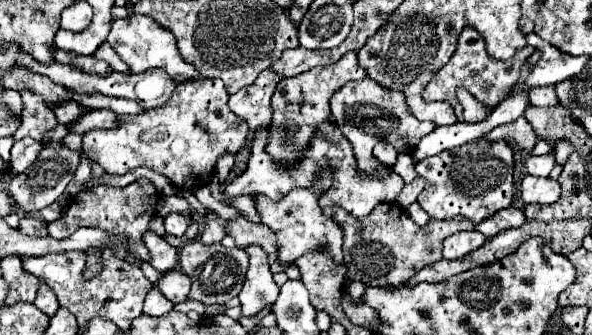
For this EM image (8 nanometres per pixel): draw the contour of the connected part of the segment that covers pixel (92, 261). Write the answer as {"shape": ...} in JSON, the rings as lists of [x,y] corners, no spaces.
{"shape":[[[88,248],[86,250],[86,254],[88,254],[88,264],[86,264],[86,272],[84,272],[86,280],[94,278],[102,270],[102,262],[100,262],[100,256],[98,256],[98,252],[102,252],[102,250],[104,248]]]}

